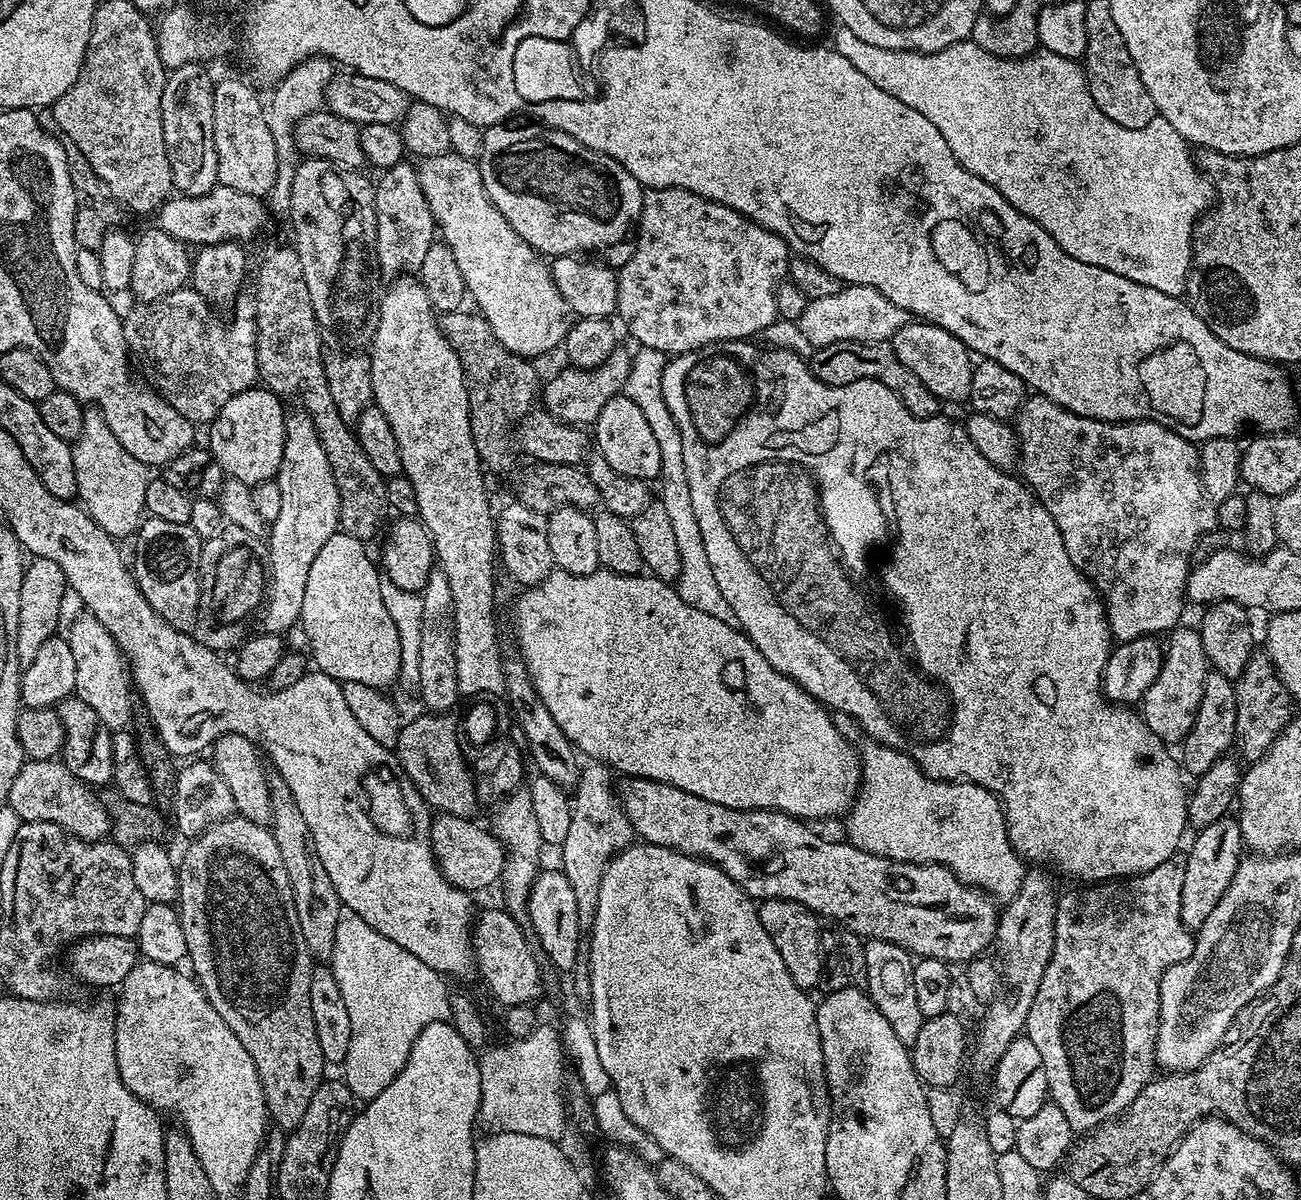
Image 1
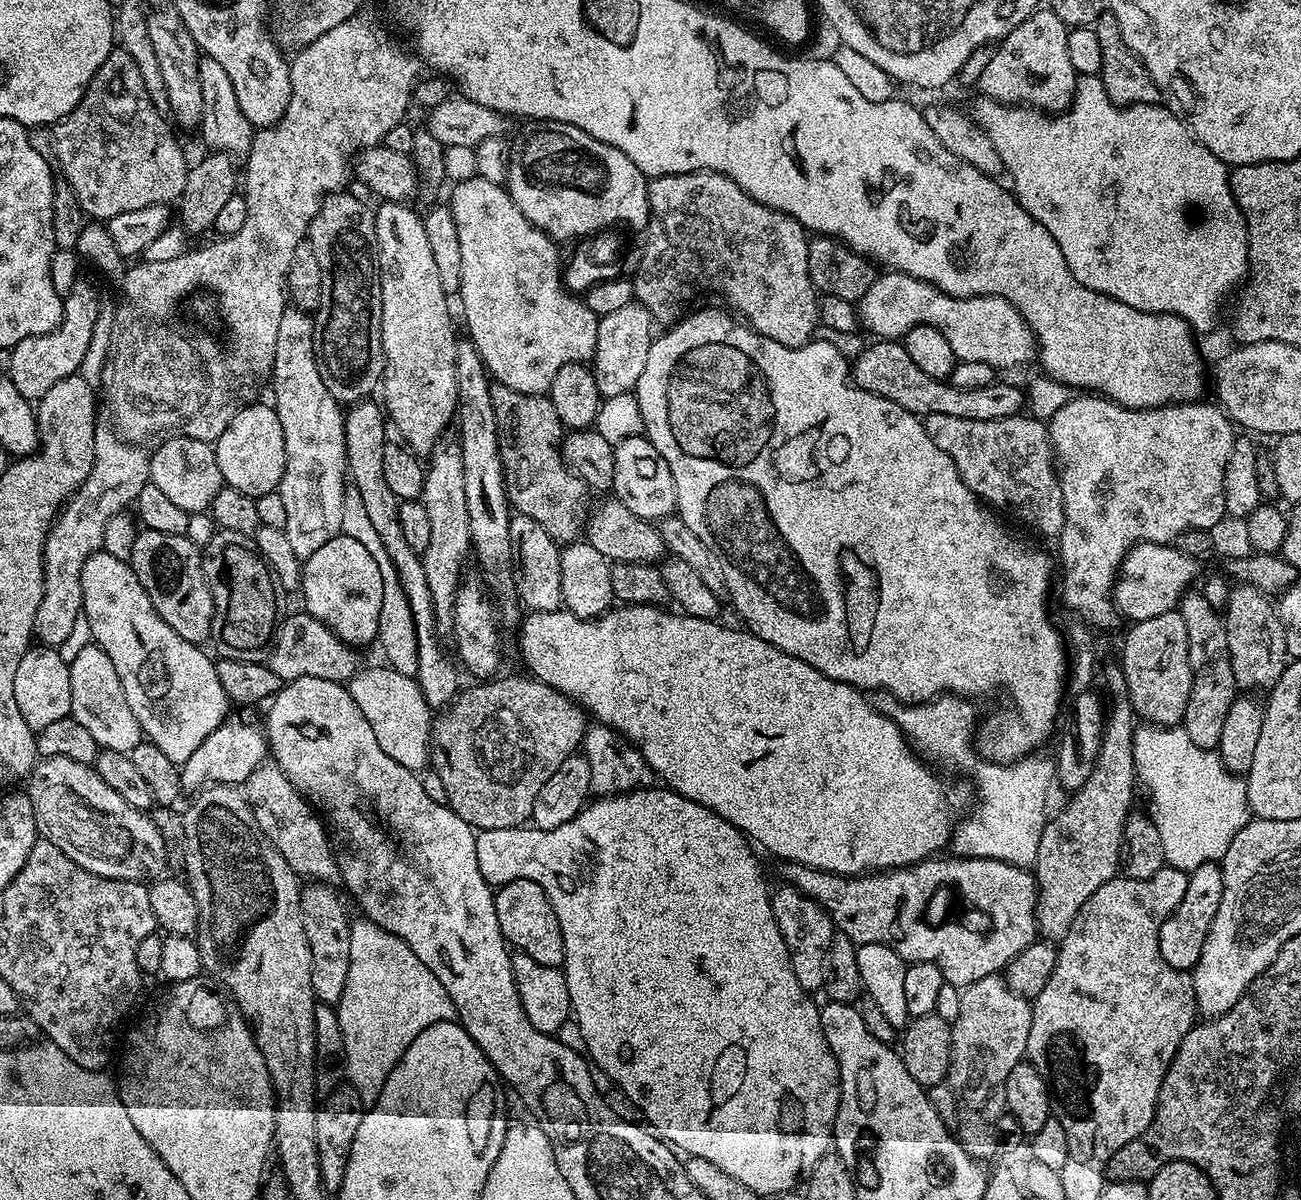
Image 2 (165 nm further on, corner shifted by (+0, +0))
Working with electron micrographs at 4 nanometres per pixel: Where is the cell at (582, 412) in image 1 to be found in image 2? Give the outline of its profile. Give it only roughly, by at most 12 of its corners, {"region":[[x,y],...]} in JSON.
{"region":[[635,302],[600,320],[601,397],[635,389],[654,339]]}

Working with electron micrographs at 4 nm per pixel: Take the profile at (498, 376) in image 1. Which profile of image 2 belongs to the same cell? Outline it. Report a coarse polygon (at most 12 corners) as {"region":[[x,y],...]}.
{"region":[[490,390],[509,505],[561,546],[590,489],[546,394]]}

